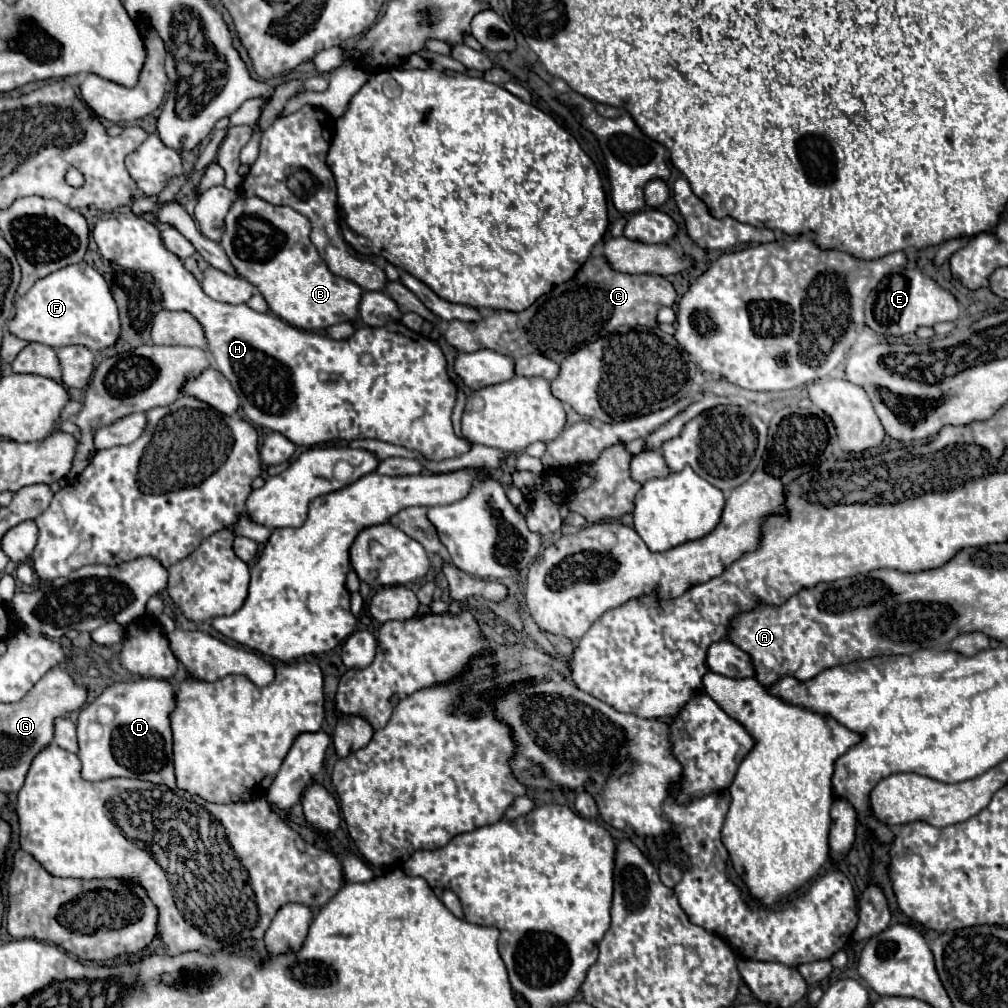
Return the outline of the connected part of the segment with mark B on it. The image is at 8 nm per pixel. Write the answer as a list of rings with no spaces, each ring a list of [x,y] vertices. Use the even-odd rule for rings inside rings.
[[[238,198],[226,216],[226,230],[220,246],[228,254],[238,274],[246,278],[250,284],[254,284],[266,298],[270,310],[288,324],[300,330],[318,332],[340,322],[352,322],[358,316],[362,288],[356,282],[340,278],[328,270],[326,262],[320,258],[320,254],[310,242],[310,220],[294,208],[272,206],[258,198]]]

